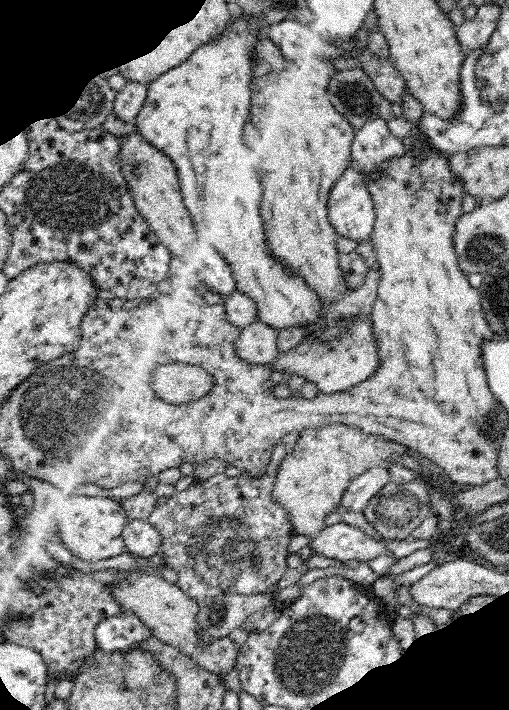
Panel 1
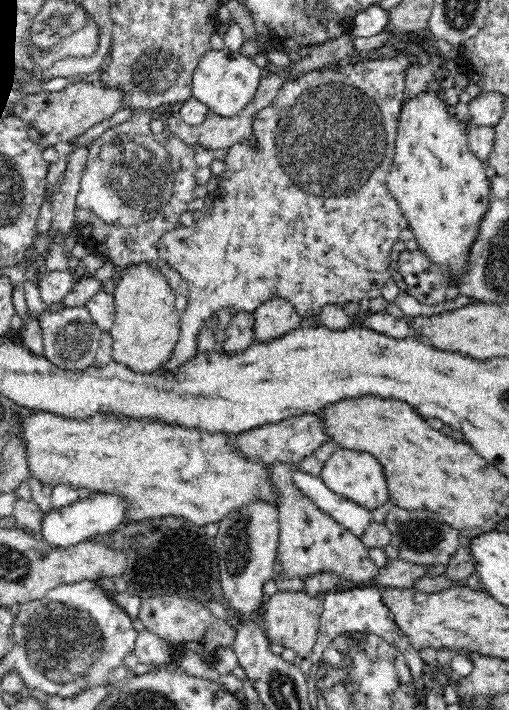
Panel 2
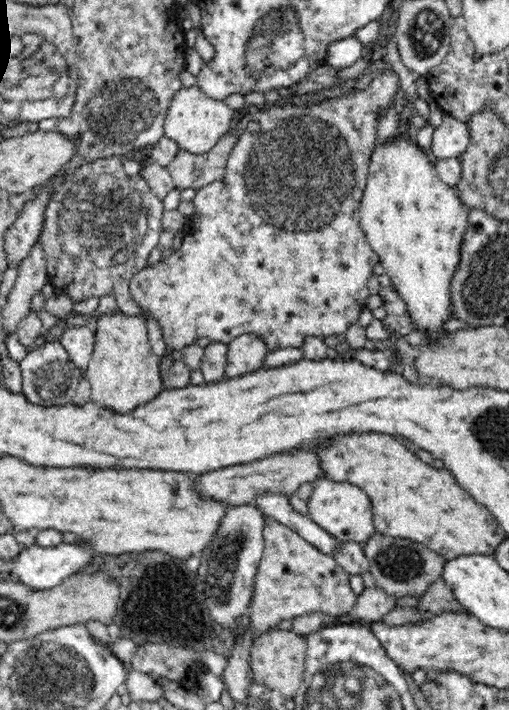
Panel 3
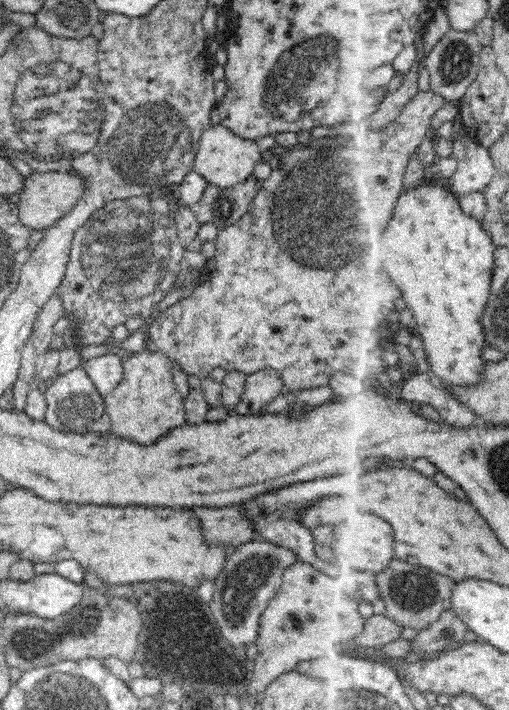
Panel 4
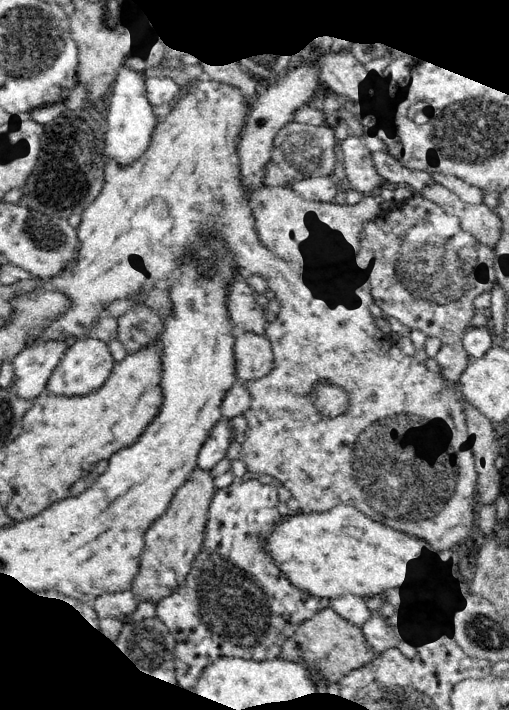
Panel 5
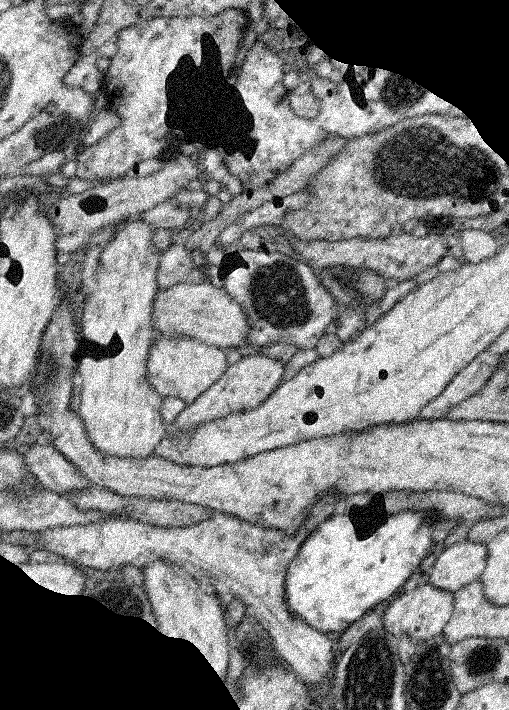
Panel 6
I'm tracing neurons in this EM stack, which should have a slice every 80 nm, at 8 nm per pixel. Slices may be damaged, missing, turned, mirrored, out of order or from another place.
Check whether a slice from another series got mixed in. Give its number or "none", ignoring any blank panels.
6

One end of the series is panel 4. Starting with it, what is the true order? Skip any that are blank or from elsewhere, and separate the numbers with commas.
4, 3, 2, 5, 1

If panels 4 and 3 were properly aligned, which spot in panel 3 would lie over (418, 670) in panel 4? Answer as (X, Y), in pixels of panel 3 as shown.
(404, 639)

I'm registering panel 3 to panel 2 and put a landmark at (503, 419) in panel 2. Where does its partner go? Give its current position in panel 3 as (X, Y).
(483, 447)

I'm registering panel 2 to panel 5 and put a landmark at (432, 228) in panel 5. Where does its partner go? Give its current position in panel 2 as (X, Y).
(98, 195)

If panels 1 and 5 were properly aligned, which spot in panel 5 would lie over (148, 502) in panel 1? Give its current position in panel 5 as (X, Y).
(442, 353)

